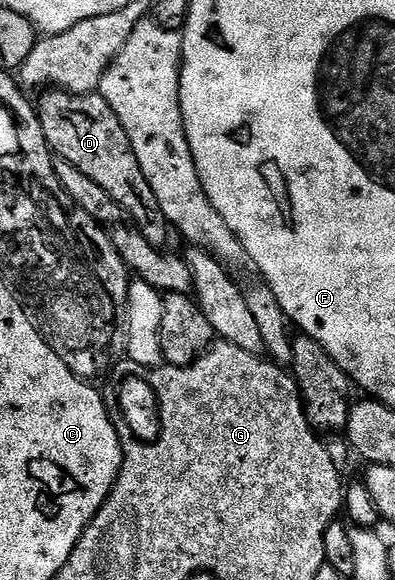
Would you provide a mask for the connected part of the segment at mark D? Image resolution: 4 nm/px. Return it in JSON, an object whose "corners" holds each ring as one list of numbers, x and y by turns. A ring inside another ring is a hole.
{"corners":[[52,88,40,97,43,98,37,101,37,110,50,152,58,160,73,163,77,171,105,187,151,245,166,246,169,226,165,211,161,211,161,203,157,203,157,195,153,195,153,187,149,187,149,179,145,179,145,171,141,171,141,163,137,163,137,155,133,155,129,135,125,135,121,119,113,115,113,107,109,107,97,91,69,93,65,89]]}

